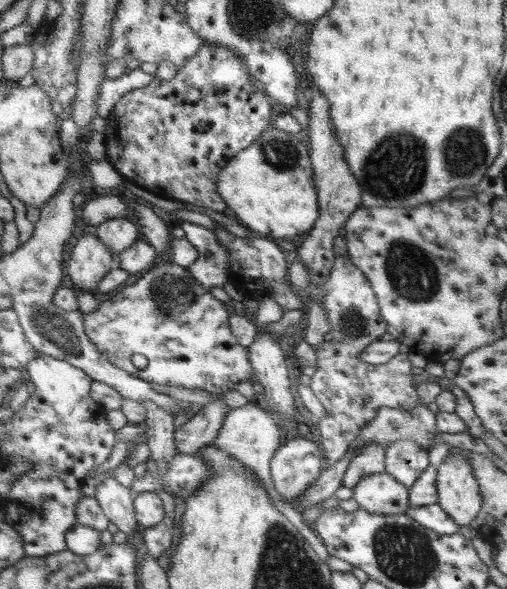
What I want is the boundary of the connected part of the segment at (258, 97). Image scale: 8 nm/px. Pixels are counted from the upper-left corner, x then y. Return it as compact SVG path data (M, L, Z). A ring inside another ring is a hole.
M204 43L204 47L200 48L200 52L192 59L188 60L188 64L184 64L178 70L178 73L171 80L165 81L154 75L154 79L150 84L133 89L121 98L121 101L116 105L112 111L111 118L107 121L106 135L110 138L107 144L107 155L109 162L116 167L116 169L126 179L134 182L138 187L146 189L152 194L170 199L179 200L180 202L188 205L193 203L201 208L207 208L213 212L222 212L227 207L227 203L220 197L217 190L217 181L219 181L219 173L227 167L231 161L240 151L247 148L258 136L263 135L262 131L266 129L266 125L270 123L270 103L268 97L262 91L262 84L255 81L250 74L250 70L246 69L247 65L241 57L236 57L236 54L231 49L224 47L220 44Z

